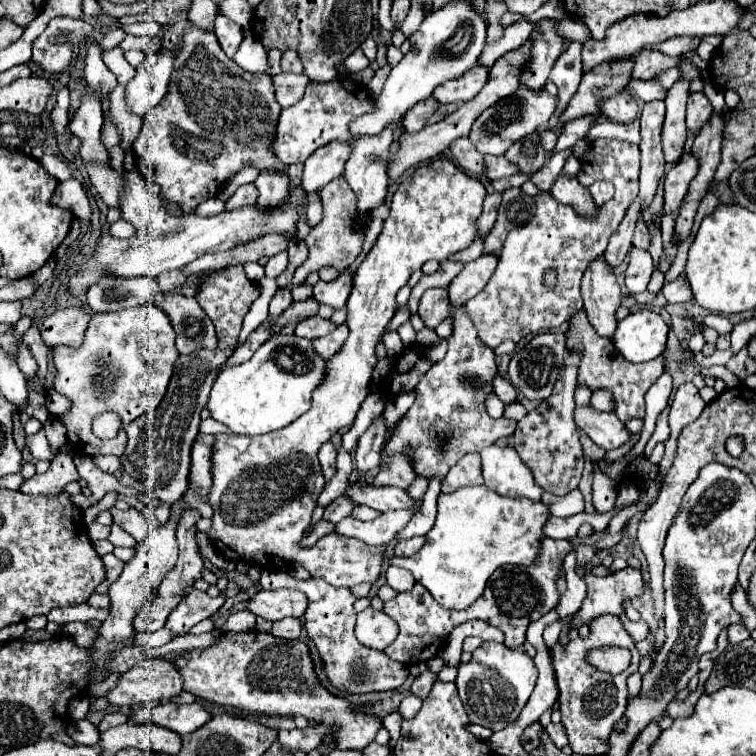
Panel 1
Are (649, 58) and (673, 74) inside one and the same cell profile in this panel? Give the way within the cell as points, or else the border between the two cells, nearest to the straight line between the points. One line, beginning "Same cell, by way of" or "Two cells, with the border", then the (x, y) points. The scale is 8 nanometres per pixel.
Two cells, with the border (654, 80), (654, 78), (658, 74), (662, 74), (663, 71), (666, 71), (670, 68), (676, 68)

